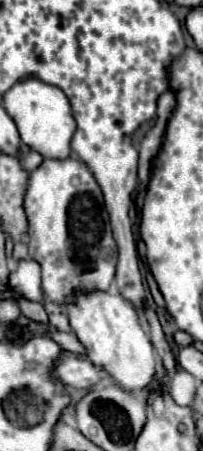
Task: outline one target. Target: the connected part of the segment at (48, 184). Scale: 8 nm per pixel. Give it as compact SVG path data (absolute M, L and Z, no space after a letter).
M77 156L65 160L45 158L29 176L25 212L29 220L29 256L41 264L45 298L65 304L73 300L75 290L109 290L115 278L117 244L109 228L103 192L85 162Z

